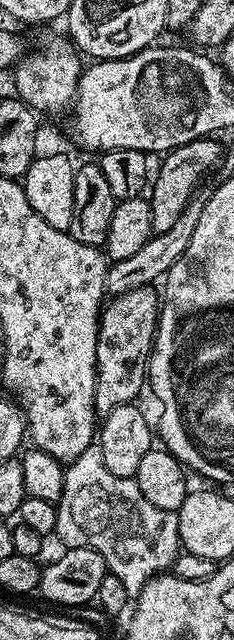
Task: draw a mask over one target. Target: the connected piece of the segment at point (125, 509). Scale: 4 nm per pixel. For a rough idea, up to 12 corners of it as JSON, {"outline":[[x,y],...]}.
{"outline":[[97,442],[65,464],[55,536],[131,598],[182,551],[176,512]]}

